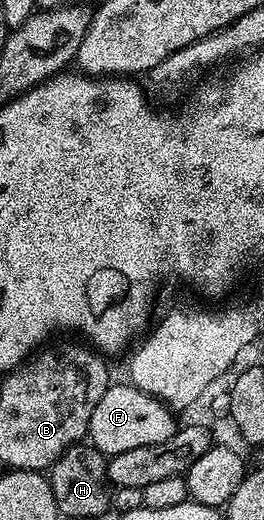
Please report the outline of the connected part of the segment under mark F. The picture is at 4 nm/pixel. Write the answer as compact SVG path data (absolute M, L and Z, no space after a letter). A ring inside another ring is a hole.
M113 382L91 413L87 440L107 458L123 454L126 450L135 450L138 446L159 446L159 442L167 442L167 438L177 432L179 421L173 416L176 416L174 409L159 398L139 390L131 383Z

